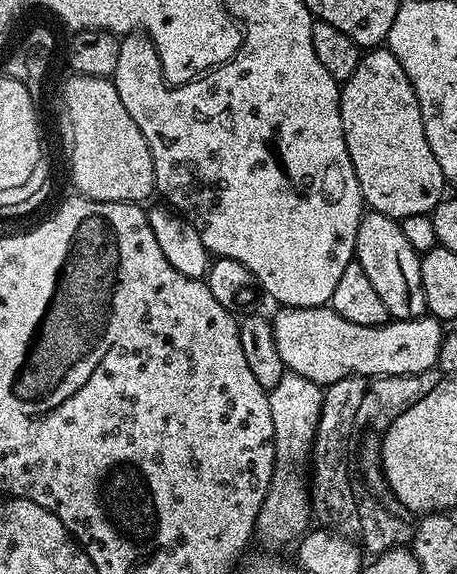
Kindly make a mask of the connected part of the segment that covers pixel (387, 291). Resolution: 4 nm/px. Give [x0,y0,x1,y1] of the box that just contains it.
[354,210,427,319]

